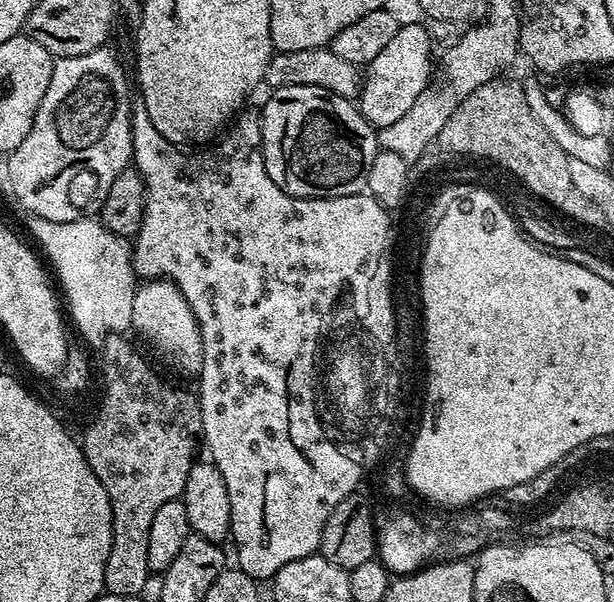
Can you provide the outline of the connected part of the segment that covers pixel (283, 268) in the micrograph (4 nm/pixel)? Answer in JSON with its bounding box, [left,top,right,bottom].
[130,101,392,581]

